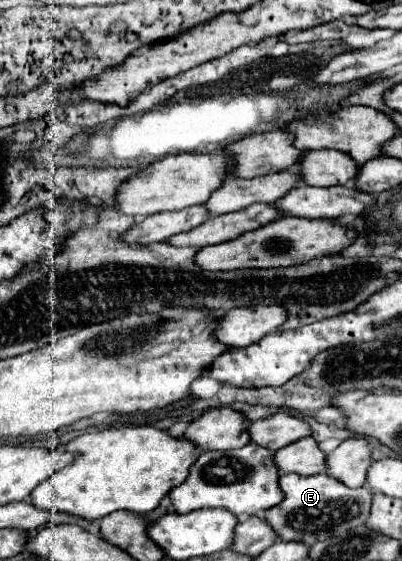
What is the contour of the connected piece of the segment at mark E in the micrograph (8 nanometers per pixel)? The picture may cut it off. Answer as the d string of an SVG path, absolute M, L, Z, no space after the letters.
M285 473L281 475L279 485L285 491L285 501L269 509L265 513L265 521L277 531L281 541L301 541L315 545L315 541L325 541L327 537L337 537L357 525L363 525L371 511L371 489L351 489L327 473L311 477Z

